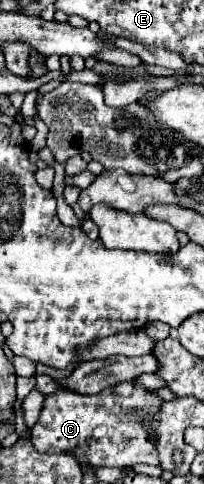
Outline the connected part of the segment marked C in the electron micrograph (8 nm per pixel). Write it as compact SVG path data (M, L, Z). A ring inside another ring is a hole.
M123 381L97 395L79 395L73 391L57 391L45 397L37 423L31 427L31 443L39 453L73 451L79 461L93 467L123 467L123 465L159 465L157 451L147 433L131 417L123 417L129 407L143 407L143 413L159 409L161 399L151 395L135 381Z

